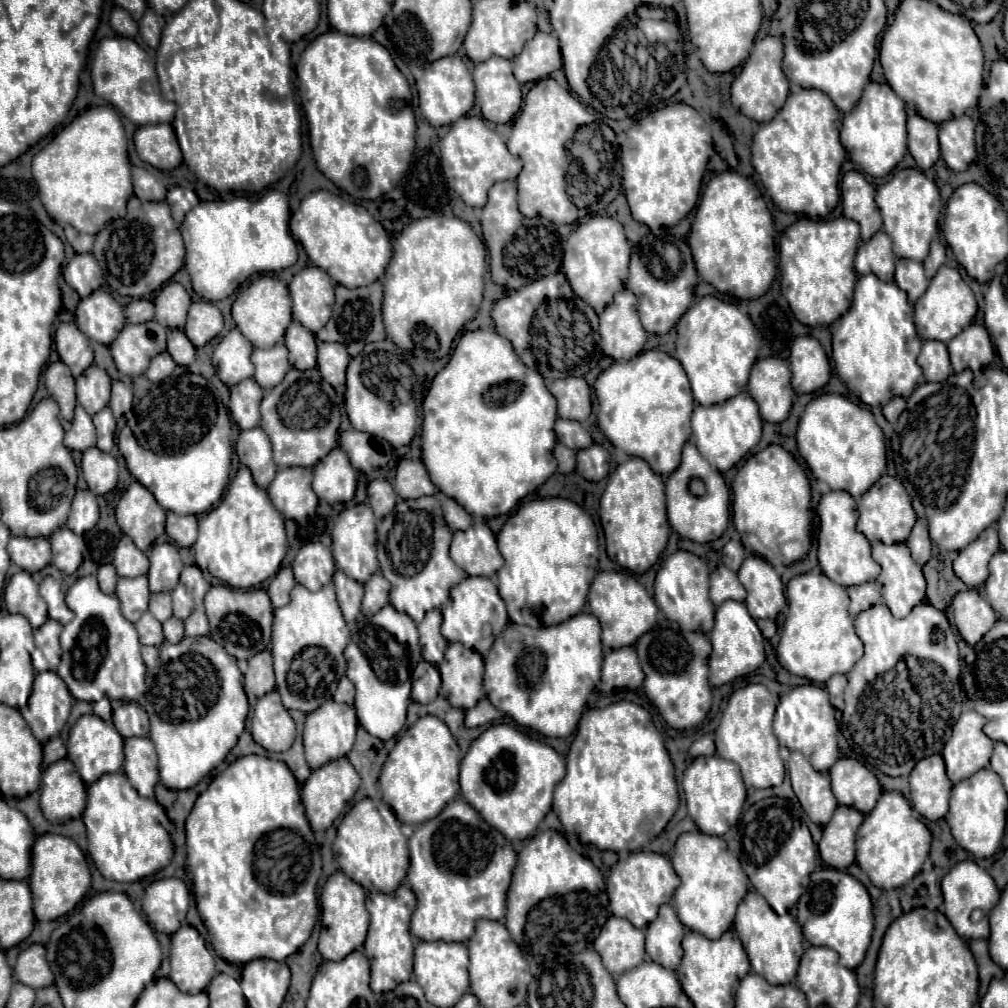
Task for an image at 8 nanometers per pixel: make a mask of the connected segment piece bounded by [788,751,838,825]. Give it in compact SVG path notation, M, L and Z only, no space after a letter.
M798 751L790 753L788 775L806 815L814 823L826 825L834 815L834 809L838 807L838 801L830 789L830 777L814 771L808 759Z

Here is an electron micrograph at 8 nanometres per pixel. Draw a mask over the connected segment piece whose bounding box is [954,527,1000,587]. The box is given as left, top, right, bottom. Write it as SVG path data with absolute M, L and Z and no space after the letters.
M988 527L986 531L982 531L982 537L972 541L966 549L958 553L958 557L954 559L954 573L968 587L980 587L988 577L988 561L998 549L998 529Z

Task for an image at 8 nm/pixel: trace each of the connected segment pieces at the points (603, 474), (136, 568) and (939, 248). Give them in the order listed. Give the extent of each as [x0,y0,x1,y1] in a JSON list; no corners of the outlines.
[[576,445,610,481],[114,537,150,577],[924,241,946,279]]

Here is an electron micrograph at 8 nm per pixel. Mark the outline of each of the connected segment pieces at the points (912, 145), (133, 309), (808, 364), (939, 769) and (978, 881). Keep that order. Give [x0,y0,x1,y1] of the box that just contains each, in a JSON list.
[[908,117,940,169],[126,299,154,323],[790,337,830,393],[910,755,952,821],[940,861,1000,941]]

